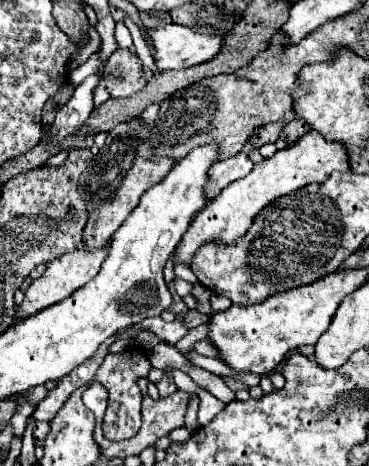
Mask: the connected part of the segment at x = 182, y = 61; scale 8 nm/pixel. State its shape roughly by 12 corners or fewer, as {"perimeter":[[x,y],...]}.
{"perimeter":[[168,23],[148,27],[158,71],[216,57],[224,35]]}

